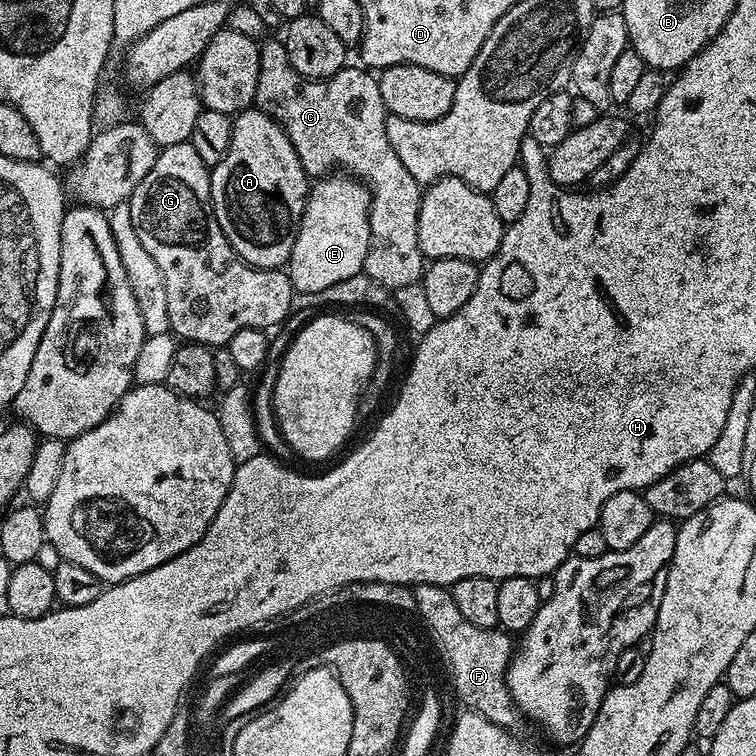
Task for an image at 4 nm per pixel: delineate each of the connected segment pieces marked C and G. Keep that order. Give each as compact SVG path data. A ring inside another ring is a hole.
M283 39L268 40L260 44L260 65L258 66L258 86L256 87L255 107L261 112L272 116L277 122L283 126L284 133L290 138L290 142L294 146L294 150L298 154L298 158L302 162L304 172L309 178L323 178L333 170L342 170L338 168L349 168L349 173L357 172L360 184L367 188L369 195L372 196L370 202L370 234L372 235L372 246L366 254L366 262L364 263L363 275L374 278L386 289L395 290L400 287L410 286L411 284L421 283L424 270L426 267L426 257L422 254L422 250L418 246L418 210L420 209L420 198L422 195L422 186L414 178L414 174L410 174L410 170L406 170L406 166L402 166L402 161L398 159L398 154L394 154L394 146L390 146L390 138L386 138L386 122L388 116L382 102L382 90L380 89L379 79L371 71L365 70L363 67L345 66L336 73L331 80L306 80L298 74L298 70L294 70L294 66L290 66L290 58L284 49Z
M191 142L175 144L174 146L160 148L157 151L154 166L150 166L150 174L146 174L146 178L142 178L142 182L138 182L138 186L134 189L132 195L128 197L126 203L130 210L130 218L134 222L134 230L138 234L138 242L142 242L142 246L146 246L150 258L154 258L154 262L158 262L158 270L162 270L162 282L166 282L166 307L170 314L171 331L184 342L207 344L209 346L226 346L230 342L230 338L234 338L234 334L238 334L238 330L246 330L247 328L272 330L275 324L282 323L287 318L288 311L292 308L294 289L287 271L278 268L256 268L245 262L234 250L234 246L230 246L226 234L222 234L222 226L218 226L218 218L212 209L211 185L212 174L208 164L202 162L202 158L198 158L198 150L194 150Z

